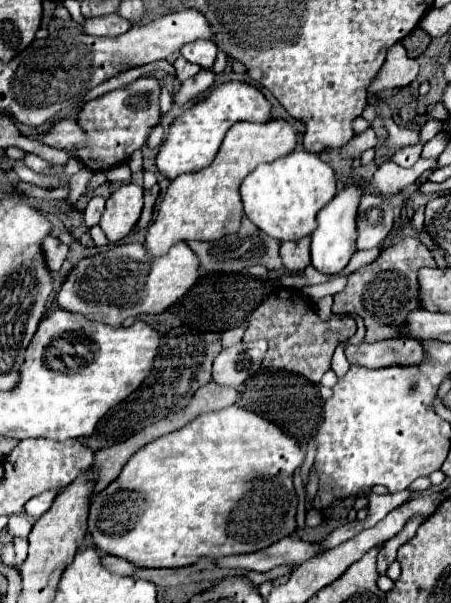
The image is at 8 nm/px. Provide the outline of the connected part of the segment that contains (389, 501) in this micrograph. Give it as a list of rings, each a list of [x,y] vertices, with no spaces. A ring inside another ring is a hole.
[[[363,487],[361,493],[365,493],[367,499],[369,499],[369,517],[365,519],[367,527],[371,527],[371,525],[375,525],[377,521],[381,521],[393,507],[399,507],[401,503],[405,503],[405,501],[411,497],[411,493],[409,493],[407,489],[405,489],[405,491],[399,491],[399,493],[375,495],[375,493],[371,491],[371,487]]]

